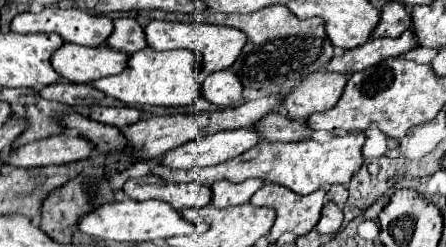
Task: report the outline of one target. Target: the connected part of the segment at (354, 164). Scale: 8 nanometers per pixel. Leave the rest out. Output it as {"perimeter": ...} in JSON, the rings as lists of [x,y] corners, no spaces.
{"perimeter":[[[345,133],[333,137],[329,143],[319,143],[319,141],[295,141],[295,143],[267,143],[261,141],[251,151],[245,151],[243,155],[229,159],[227,163],[215,165],[215,167],[191,167],[187,171],[175,171],[171,167],[163,167],[163,163],[157,163],[151,173],[169,181],[169,183],[189,183],[195,181],[199,185],[213,185],[219,179],[229,179],[229,181],[245,181],[249,177],[259,177],[265,179],[267,183],[277,183],[285,185],[295,193],[307,195],[313,193],[325,185],[333,183],[343,183],[347,185],[353,177],[355,171],[361,169],[365,163],[363,159],[363,145],[365,145],[365,133]]]}

